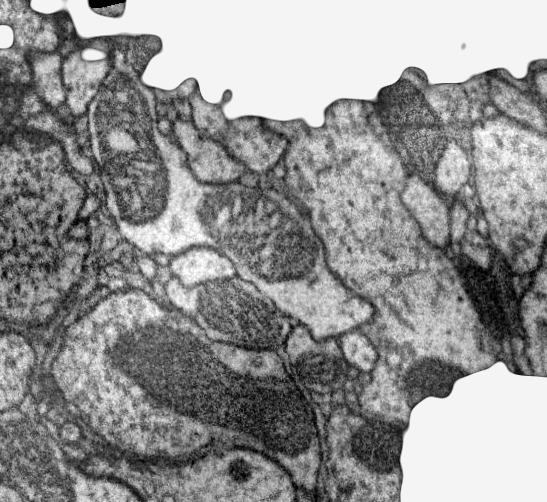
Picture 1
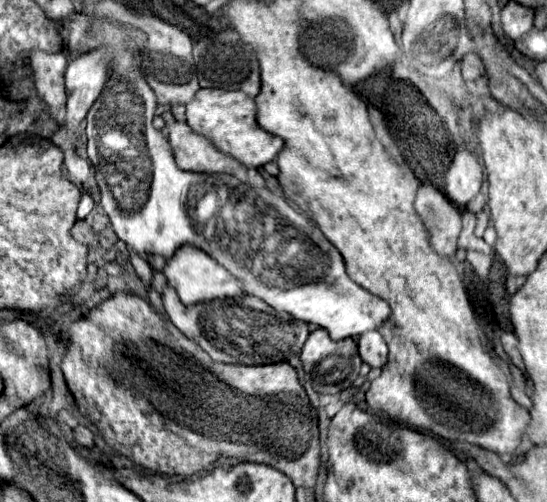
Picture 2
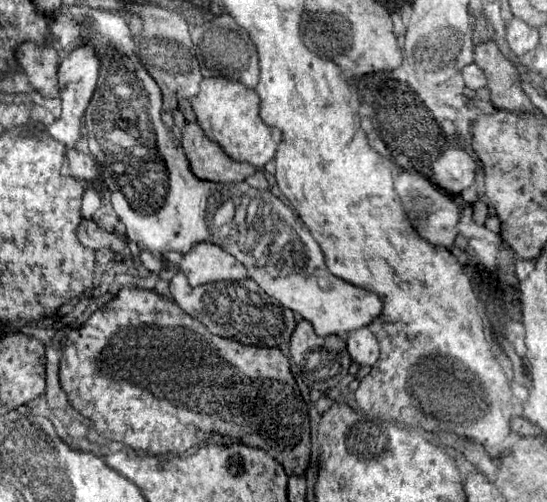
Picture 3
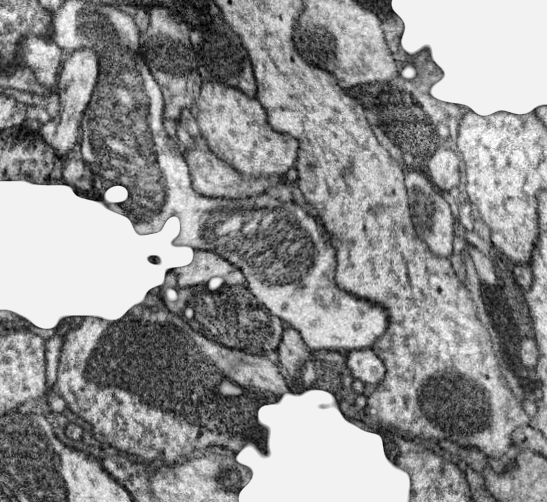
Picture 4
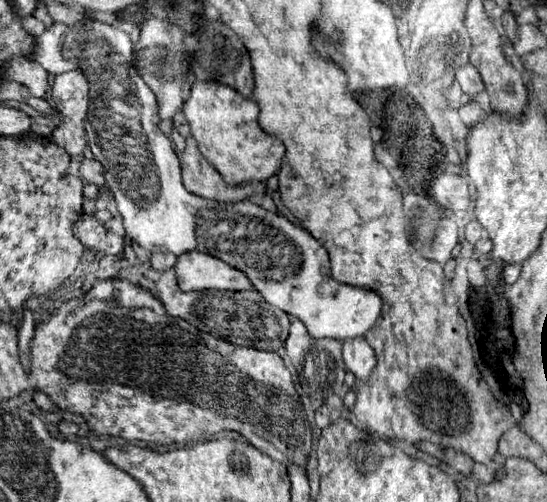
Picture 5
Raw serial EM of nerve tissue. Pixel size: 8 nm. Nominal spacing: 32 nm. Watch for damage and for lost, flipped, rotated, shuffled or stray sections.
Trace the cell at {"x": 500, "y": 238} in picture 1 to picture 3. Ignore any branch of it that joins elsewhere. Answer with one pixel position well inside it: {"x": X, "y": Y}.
{"x": 531, "y": 167}

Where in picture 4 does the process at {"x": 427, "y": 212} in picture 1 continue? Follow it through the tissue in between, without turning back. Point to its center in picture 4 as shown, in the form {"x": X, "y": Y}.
{"x": 432, "y": 218}

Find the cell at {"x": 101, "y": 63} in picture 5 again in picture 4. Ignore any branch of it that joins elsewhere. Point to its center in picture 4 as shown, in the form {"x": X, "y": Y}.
{"x": 159, "y": 217}

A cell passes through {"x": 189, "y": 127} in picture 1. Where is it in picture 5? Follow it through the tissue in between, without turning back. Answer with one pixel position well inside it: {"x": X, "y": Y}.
{"x": 200, "y": 178}

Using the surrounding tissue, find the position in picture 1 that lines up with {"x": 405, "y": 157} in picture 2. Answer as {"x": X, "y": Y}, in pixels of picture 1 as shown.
{"x": 395, "y": 148}

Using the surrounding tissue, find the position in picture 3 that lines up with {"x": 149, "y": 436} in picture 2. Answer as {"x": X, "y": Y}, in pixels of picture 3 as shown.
{"x": 143, "y": 419}

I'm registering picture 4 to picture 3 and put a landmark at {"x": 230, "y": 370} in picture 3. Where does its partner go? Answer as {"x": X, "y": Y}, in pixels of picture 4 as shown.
{"x": 215, "y": 376}

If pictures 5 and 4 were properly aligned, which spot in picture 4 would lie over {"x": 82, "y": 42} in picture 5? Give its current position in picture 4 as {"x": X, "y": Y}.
{"x": 95, "y": 21}

